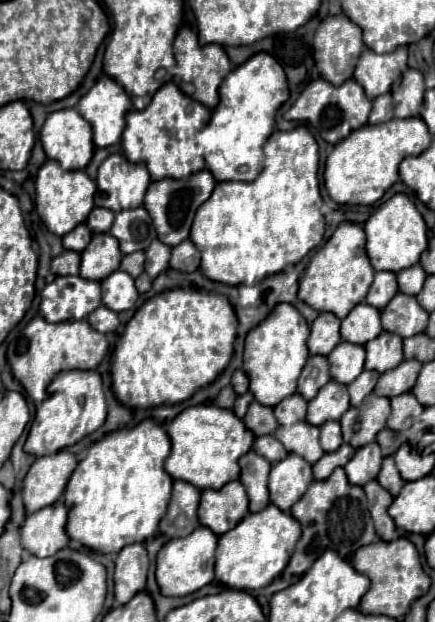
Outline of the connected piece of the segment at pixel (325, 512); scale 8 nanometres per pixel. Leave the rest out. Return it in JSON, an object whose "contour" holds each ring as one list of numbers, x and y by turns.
{"contour":[[336,468,332,476,322,482,314,480,312,486,306,490,306,494,292,506,292,516,302,526,302,538,296,544,296,550,286,568,286,572,294,576,302,576,312,566,312,562,320,558,324,550,336,550,342,558,350,560,360,546,378,540,362,488,356,490,356,498,354,498,352,486,348,484,348,478,342,468]]}

